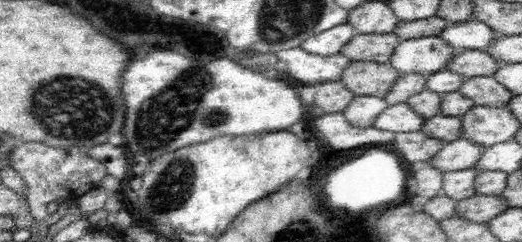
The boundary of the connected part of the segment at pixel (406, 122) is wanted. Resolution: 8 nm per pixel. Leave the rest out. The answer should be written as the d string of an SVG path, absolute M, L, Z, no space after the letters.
M404 102L389 105L380 113L374 126L391 132L404 133L422 130L424 121L426 121L424 116L418 114L410 107L410 104Z

